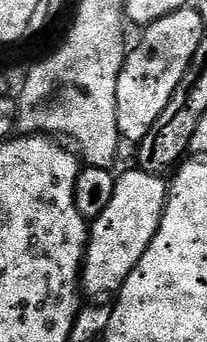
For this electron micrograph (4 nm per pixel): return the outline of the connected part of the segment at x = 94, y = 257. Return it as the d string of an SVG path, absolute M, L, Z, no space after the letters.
M132 167L129 173L116 177L110 204L90 225L90 240L82 270L82 289L87 296L89 293L92 299L104 299L100 297L107 293L119 293L130 271L134 271L138 259L142 259L146 247L150 247L168 202L169 182L164 180L161 174L147 173L138 167Z

